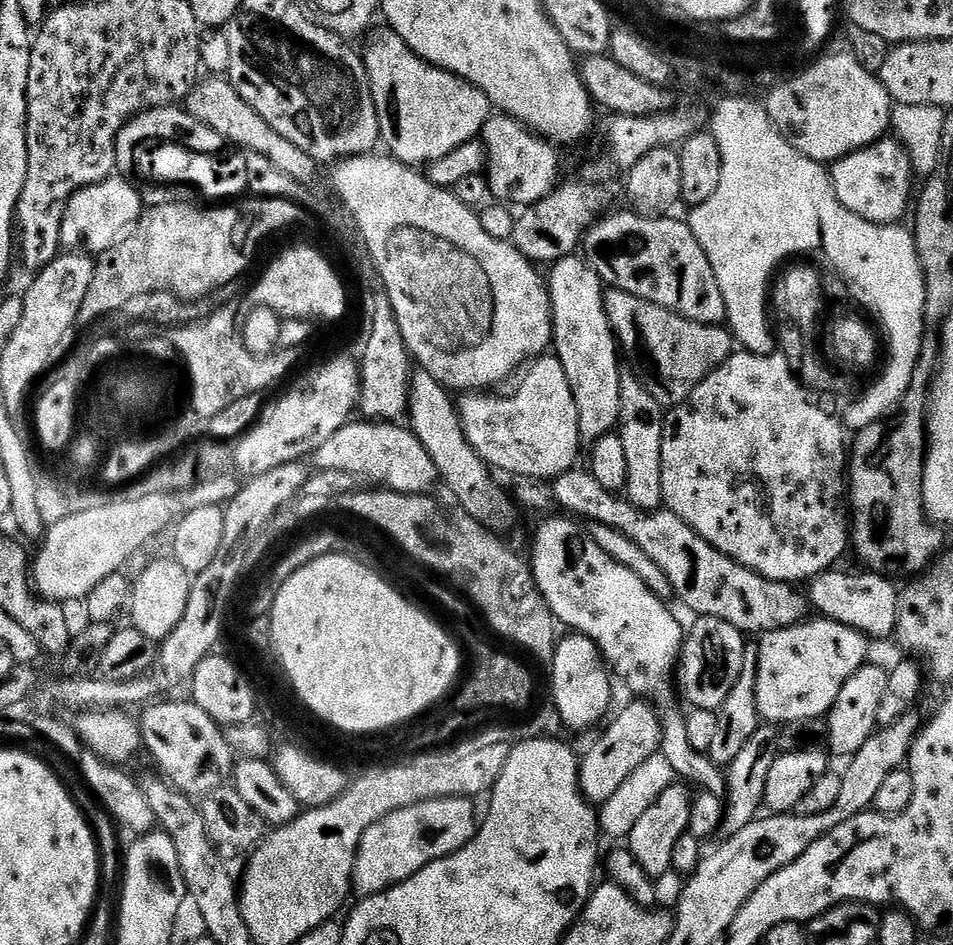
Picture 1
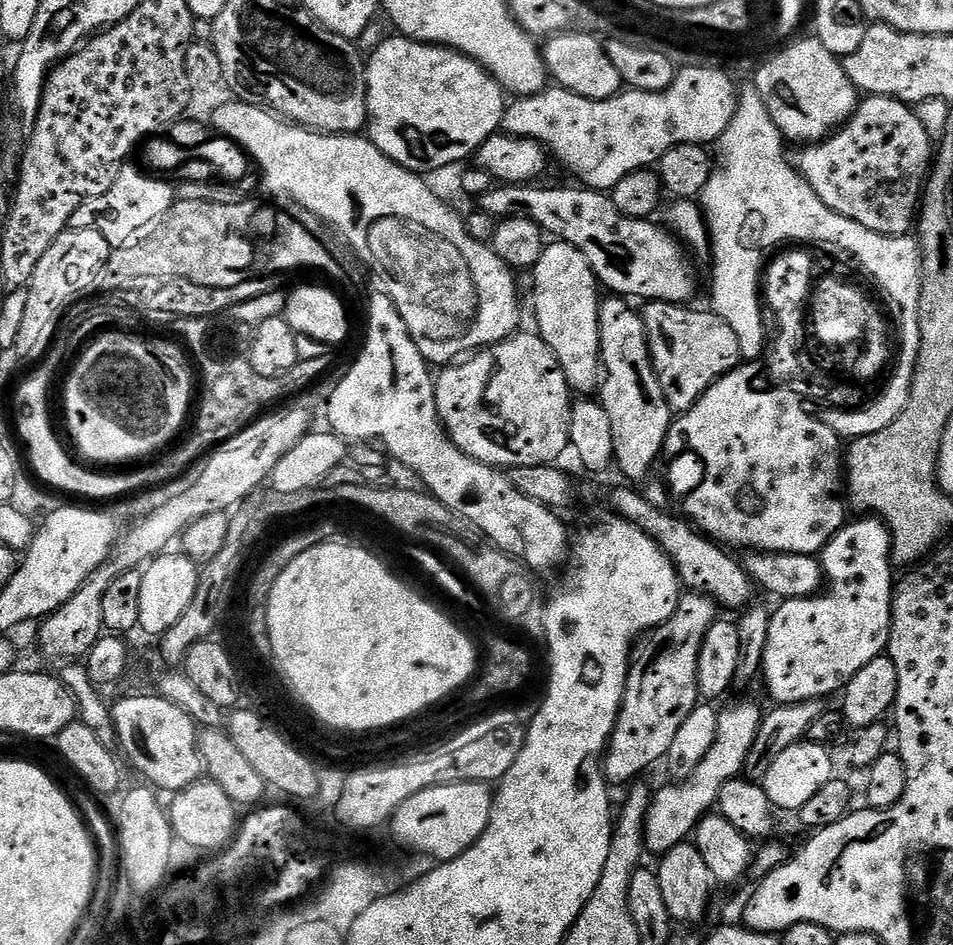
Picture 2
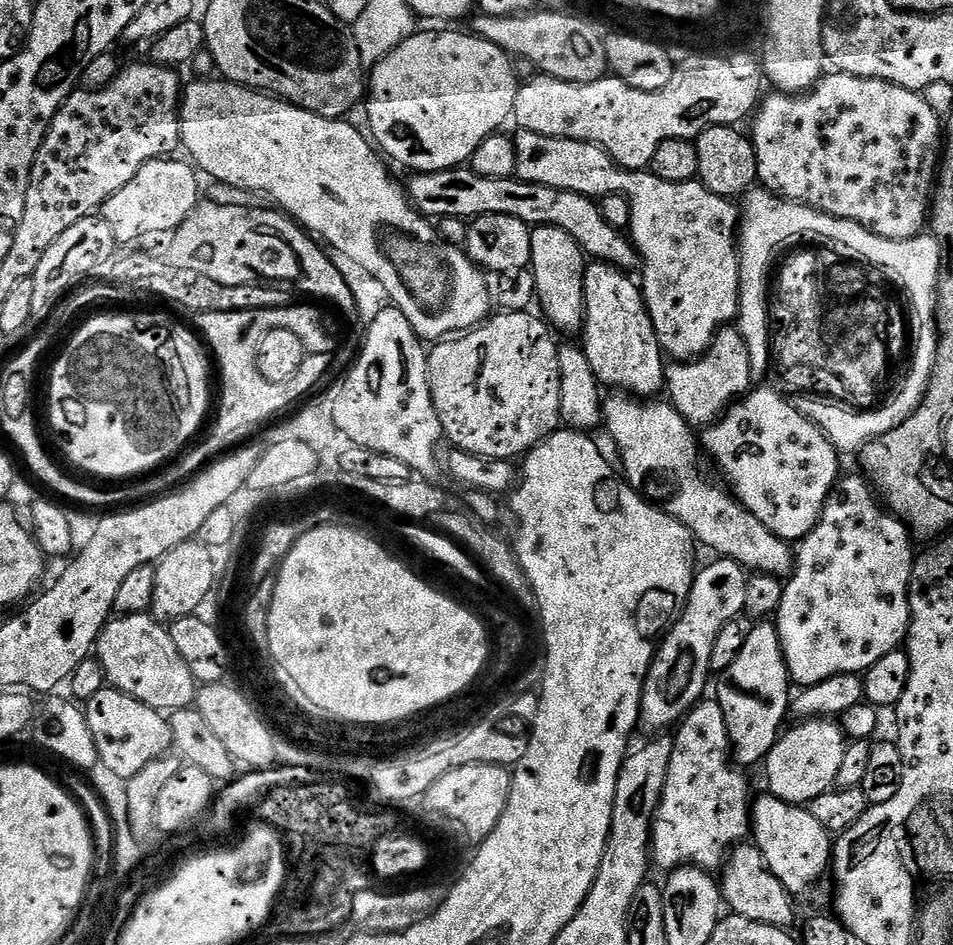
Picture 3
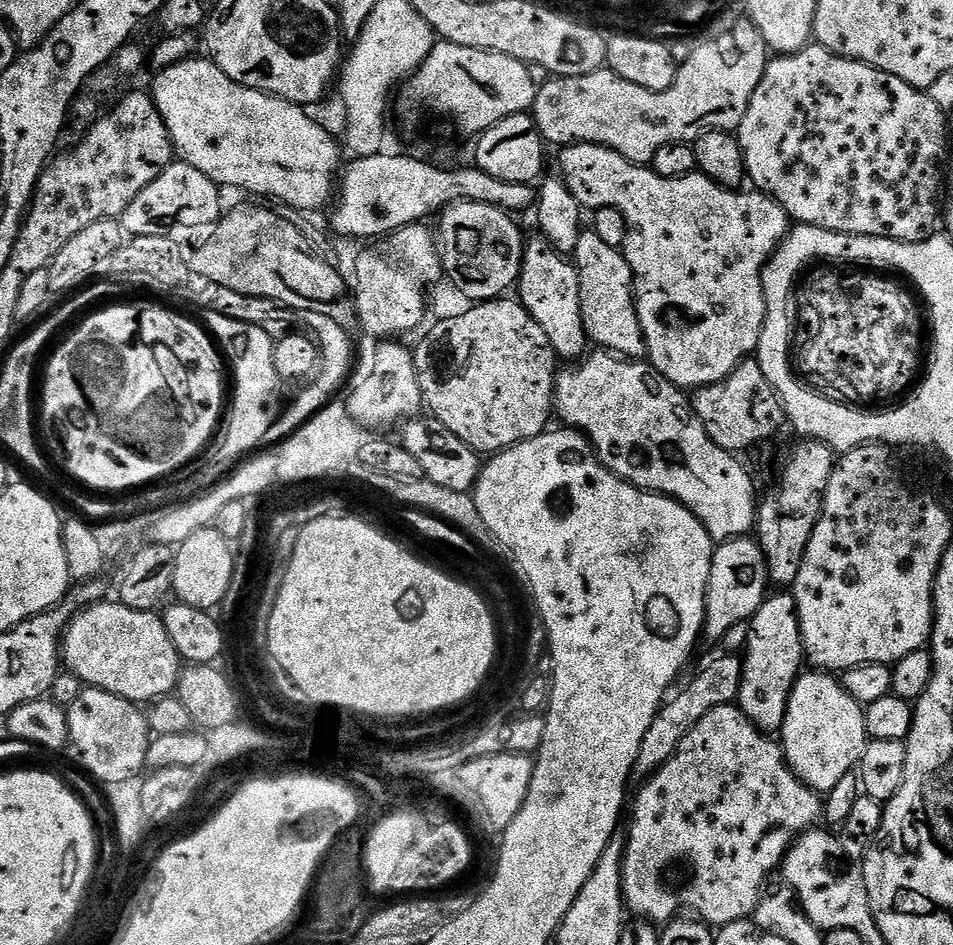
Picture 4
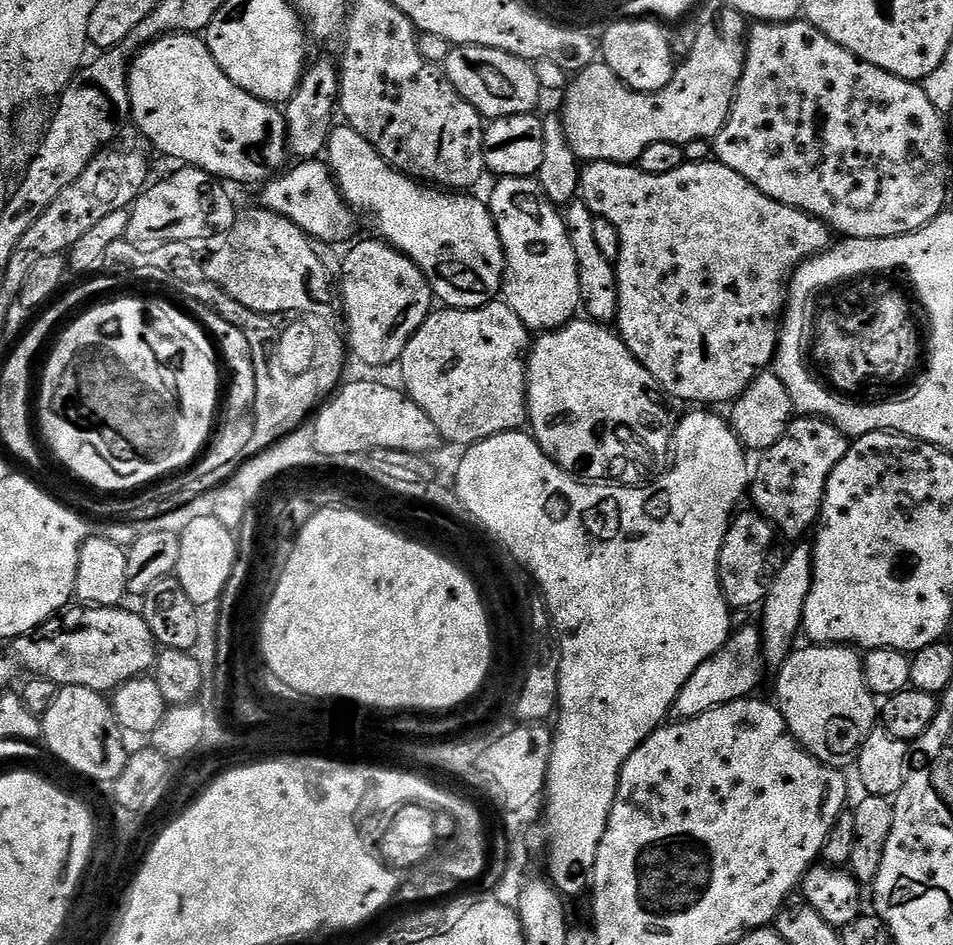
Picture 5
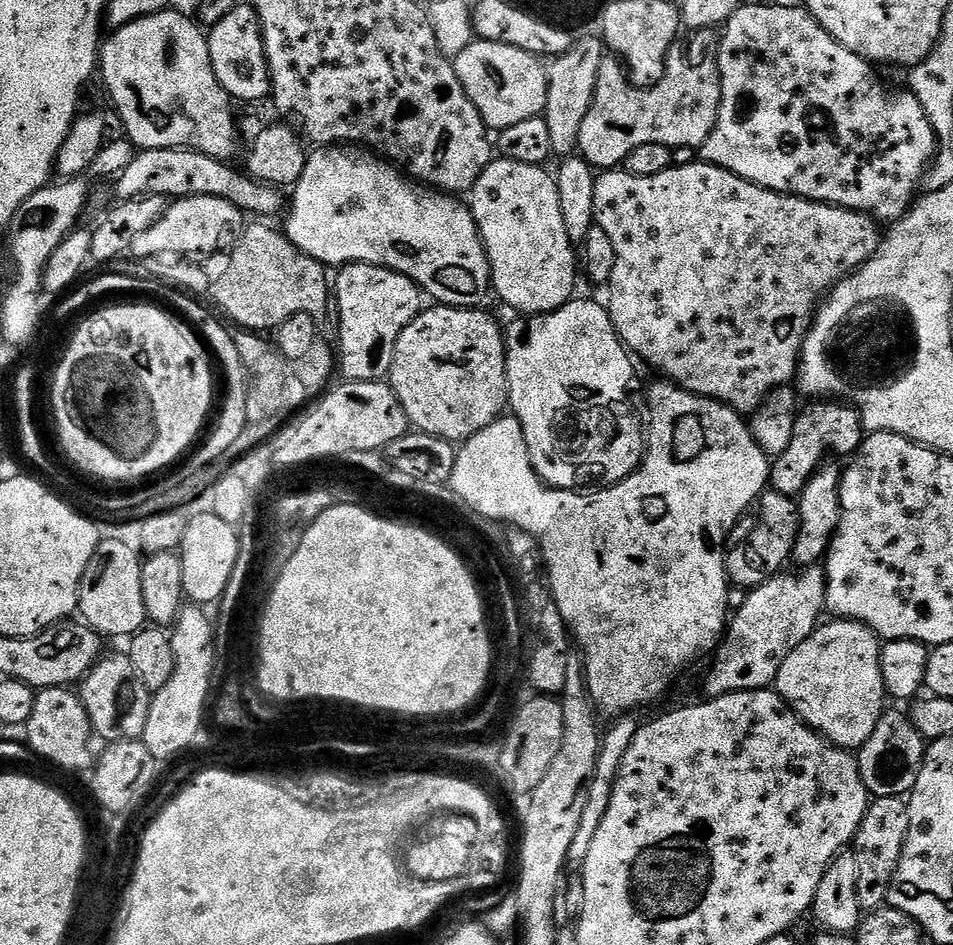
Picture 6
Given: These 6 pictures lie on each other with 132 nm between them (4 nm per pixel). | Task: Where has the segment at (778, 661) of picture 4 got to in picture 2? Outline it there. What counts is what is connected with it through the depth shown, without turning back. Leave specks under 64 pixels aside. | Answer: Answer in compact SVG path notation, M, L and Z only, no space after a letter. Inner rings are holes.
M736 700L719 709L720 725L716 731L714 746L692 775L676 782L673 788L656 788L648 813L644 819L642 844L645 849L665 854L685 843L695 833L696 825L713 811L720 791L727 789L732 781L745 771L747 756L754 746L759 732L762 711L752 700Z

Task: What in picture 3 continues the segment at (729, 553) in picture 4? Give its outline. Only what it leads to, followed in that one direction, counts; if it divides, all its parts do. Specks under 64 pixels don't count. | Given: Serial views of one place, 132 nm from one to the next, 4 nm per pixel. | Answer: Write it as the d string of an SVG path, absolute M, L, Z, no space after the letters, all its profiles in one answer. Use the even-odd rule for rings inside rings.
M716 558L713 559L713 561L713 564L708 564L701 570L701 572L699 569L699 571L695 573L692 582L692 589L690 590L690 598L686 602L684 612L681 614L679 620L677 620L676 623L668 629L663 639L661 639L656 650L656 656L653 658L650 670L646 674L646 682L644 683L644 689L642 690L642 702L640 703L639 727L641 729L645 728L648 732L652 732L648 734L660 734L665 730L668 730L668 727L671 729L673 726L679 725L681 721L683 721L684 717L687 716L688 713L691 712L701 700L705 699L707 692L704 691L706 691L707 688L709 691L710 688L710 680L708 684L708 676L710 677L710 673L712 672L712 667L710 666L710 654L714 654L714 642L718 642L718 634L722 634L722 630L726 627L726 625L731 624L737 618L744 616L744 607L746 606L746 590L750 579L749 573L741 566L741 564L734 562L733 560Z

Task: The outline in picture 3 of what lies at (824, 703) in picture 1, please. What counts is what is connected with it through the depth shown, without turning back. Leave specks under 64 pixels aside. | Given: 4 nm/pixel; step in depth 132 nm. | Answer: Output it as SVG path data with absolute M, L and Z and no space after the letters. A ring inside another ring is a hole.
M841 475L836 481L836 489L828 498L828 505L824 507L824 515L816 524L814 530L803 540L799 541L794 552L794 567L792 575L787 577L784 593L782 594L782 606L776 611L774 623L780 634L782 642L782 654L786 658L788 667L788 679L793 685L798 685L801 689L814 687L820 682L826 682L838 674L863 674L868 671L878 658L886 658L886 654L897 651L908 639L908 627L912 621L910 614L910 602L908 601L908 591L912 581L912 565L914 563L914 552L912 556L912 544L914 537L908 528L897 516L893 516L887 507L878 499L877 493L863 475L848 476Z

